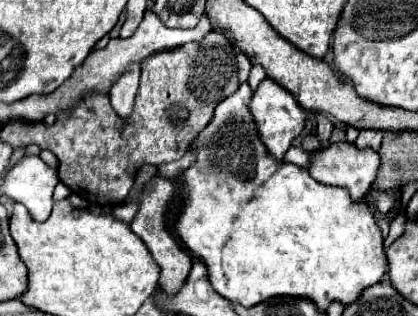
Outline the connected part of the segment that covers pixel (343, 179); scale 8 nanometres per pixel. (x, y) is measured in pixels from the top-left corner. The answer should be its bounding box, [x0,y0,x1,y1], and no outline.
[308,142,380,200]

